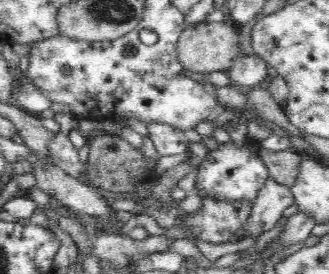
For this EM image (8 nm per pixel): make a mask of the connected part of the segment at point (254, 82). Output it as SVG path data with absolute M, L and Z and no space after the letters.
M245 55L233 59L227 74L234 85L257 87L269 76L272 68L265 59L256 55Z

